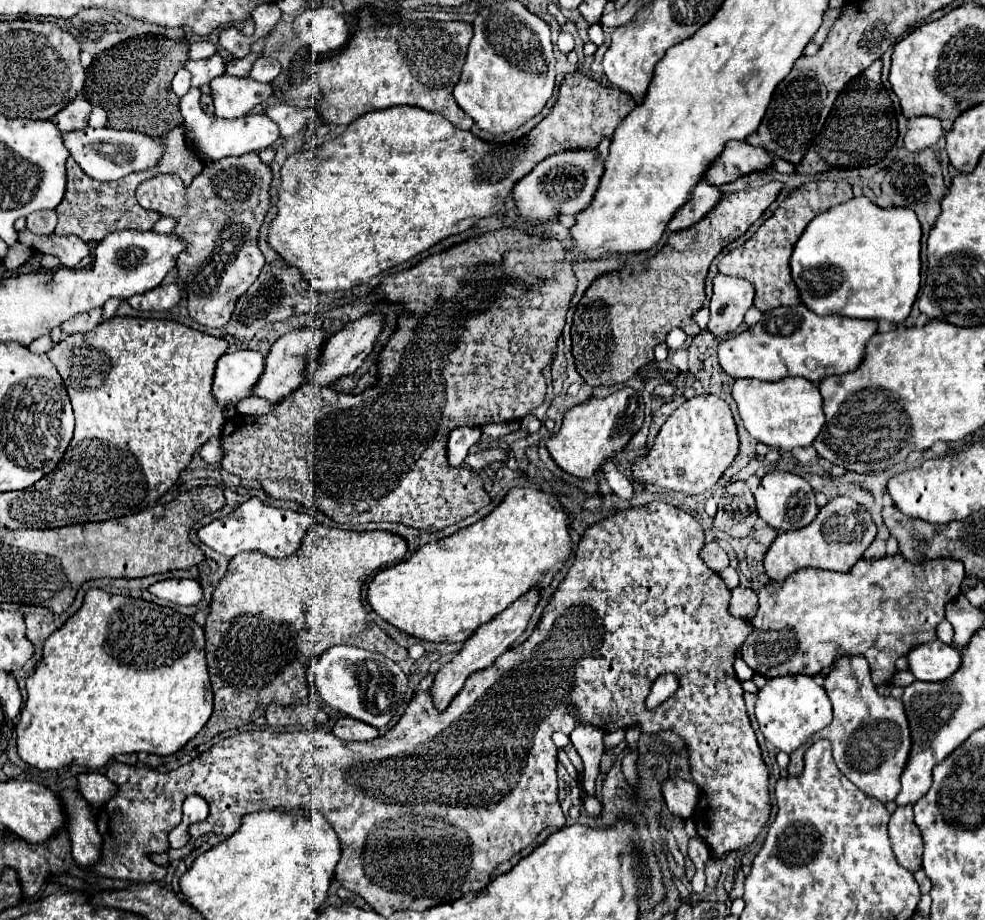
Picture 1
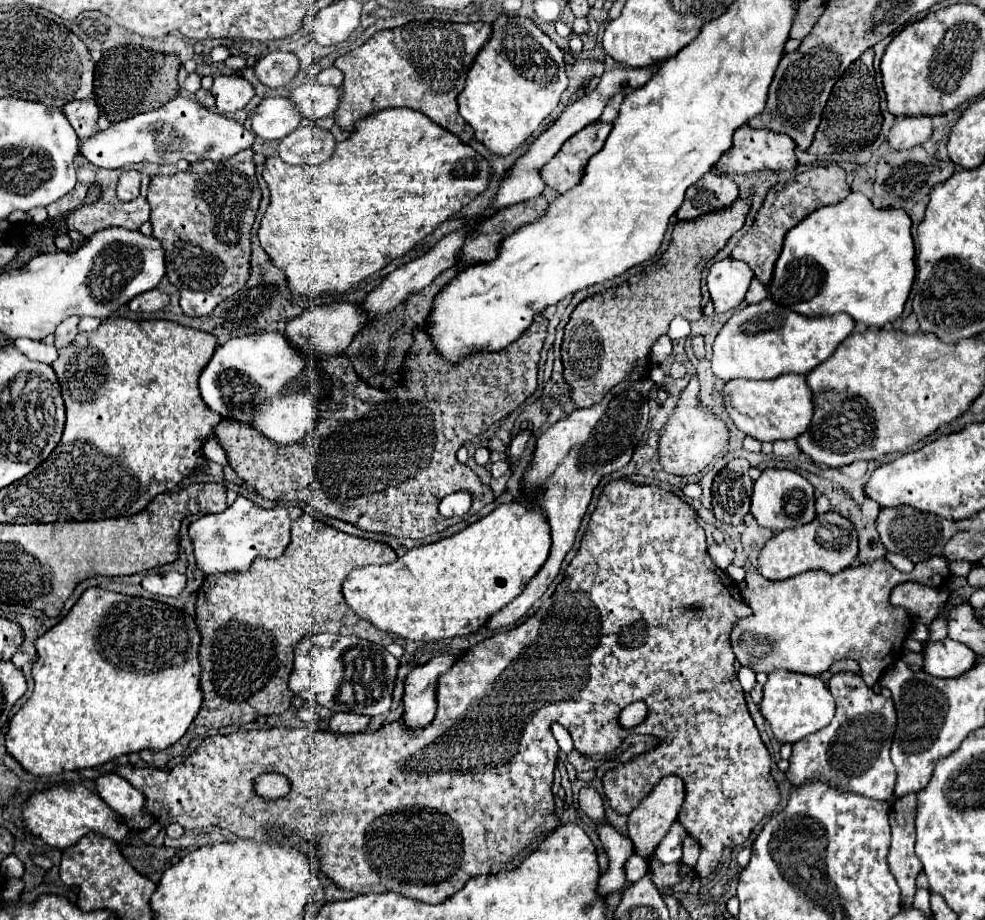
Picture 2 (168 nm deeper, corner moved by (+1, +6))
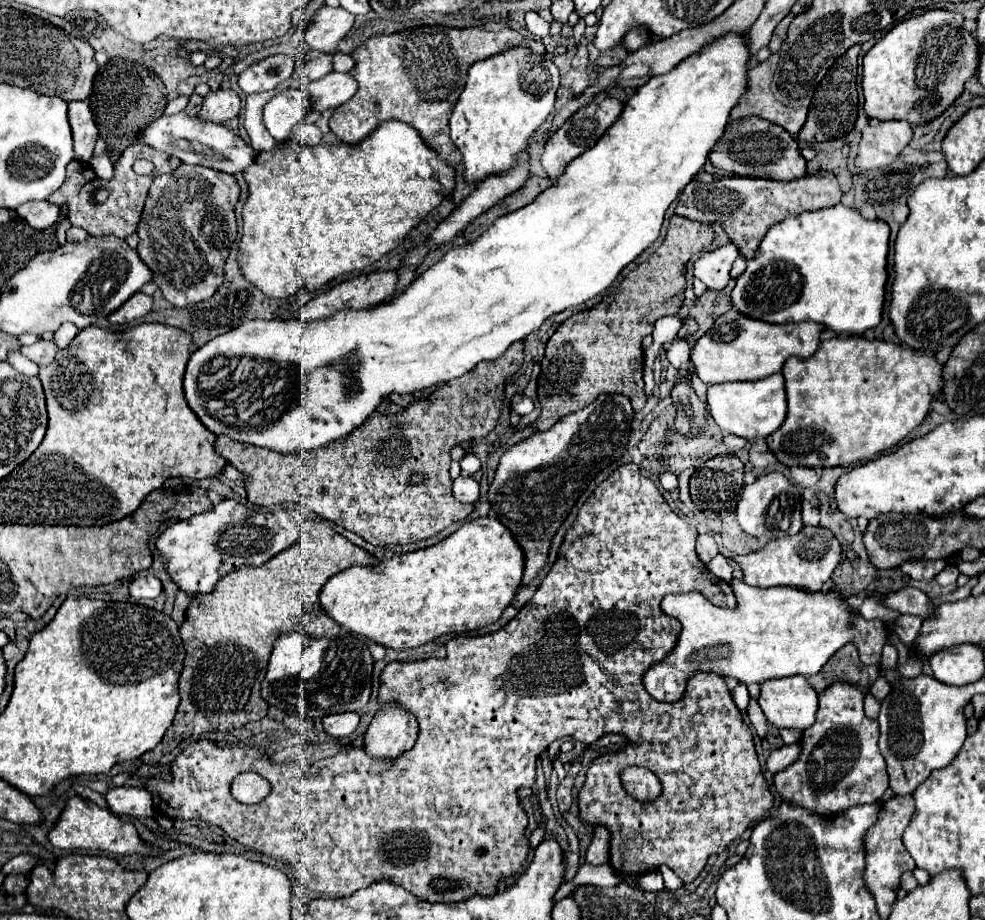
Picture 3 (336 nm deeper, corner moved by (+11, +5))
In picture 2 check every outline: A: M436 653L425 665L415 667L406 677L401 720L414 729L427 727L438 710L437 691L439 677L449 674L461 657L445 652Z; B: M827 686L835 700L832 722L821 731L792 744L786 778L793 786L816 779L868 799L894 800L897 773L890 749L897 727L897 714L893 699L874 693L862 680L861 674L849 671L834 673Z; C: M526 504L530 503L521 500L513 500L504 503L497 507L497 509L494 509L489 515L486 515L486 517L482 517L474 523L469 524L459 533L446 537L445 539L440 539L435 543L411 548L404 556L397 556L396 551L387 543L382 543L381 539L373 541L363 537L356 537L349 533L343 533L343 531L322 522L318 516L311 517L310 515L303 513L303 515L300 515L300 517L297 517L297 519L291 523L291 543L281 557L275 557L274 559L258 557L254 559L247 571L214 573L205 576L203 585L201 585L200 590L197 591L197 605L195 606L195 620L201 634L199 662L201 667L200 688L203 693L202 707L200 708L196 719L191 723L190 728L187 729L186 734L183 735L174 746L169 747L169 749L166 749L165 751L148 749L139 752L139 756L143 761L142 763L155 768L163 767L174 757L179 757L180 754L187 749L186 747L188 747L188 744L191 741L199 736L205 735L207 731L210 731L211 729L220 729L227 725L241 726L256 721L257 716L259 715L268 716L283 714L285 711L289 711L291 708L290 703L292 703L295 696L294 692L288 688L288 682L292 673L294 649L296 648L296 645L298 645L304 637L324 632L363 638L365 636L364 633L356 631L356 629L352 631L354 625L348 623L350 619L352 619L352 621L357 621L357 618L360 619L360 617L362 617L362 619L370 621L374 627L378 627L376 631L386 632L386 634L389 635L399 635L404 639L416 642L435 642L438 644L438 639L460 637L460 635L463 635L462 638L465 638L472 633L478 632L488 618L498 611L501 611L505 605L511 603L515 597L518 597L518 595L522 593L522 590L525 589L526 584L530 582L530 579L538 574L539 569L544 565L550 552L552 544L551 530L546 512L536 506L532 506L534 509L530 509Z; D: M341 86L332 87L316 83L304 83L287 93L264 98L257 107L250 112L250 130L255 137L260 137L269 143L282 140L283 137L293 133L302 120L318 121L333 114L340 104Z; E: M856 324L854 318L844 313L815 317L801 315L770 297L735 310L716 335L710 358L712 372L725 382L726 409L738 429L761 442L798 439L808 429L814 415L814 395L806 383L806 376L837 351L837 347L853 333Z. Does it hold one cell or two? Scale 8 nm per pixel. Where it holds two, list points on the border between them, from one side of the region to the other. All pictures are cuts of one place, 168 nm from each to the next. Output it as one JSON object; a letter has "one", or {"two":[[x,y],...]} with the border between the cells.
{"A":"one","B":"one","C":{"two":[[397,556],[393,561],[375,562],[354,568],[345,578],[341,593],[356,618]]},"D":{"two":[[286,95],[295,111],[303,119]]},"E":{"two":[[805,376],[803,374],[785,373],[774,378],[750,379],[740,377],[725,382]]}}

